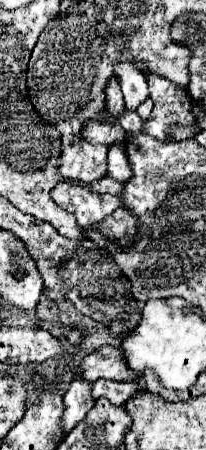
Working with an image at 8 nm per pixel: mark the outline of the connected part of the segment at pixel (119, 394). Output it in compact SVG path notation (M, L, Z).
M97 380L93 384L93 398L105 396L107 400L113 400L113 404L125 404L133 392L141 390L143 386L139 382L111 382L111 380Z

